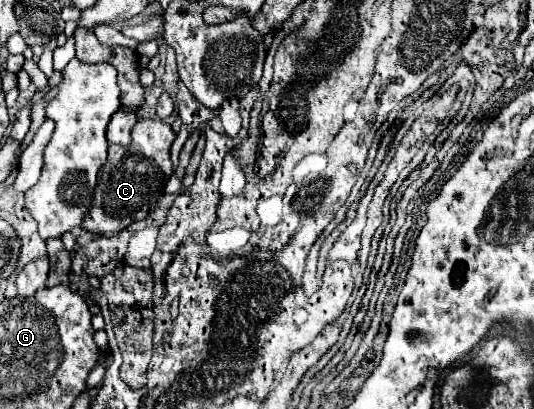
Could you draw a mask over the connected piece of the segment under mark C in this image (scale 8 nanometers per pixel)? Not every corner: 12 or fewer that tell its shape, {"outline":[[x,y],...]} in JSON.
{"outline":[[138,120],[108,148],[82,228],[114,236],[148,216],[172,174],[176,138]]}

